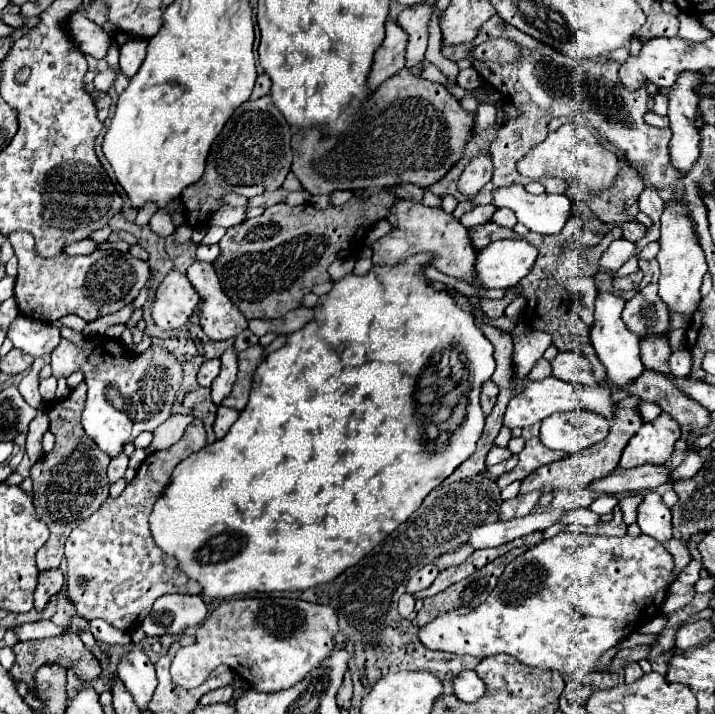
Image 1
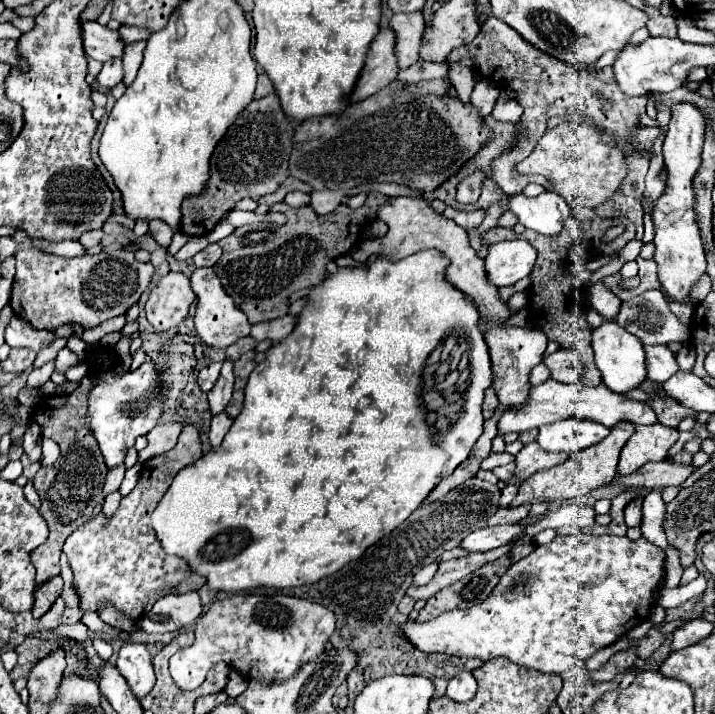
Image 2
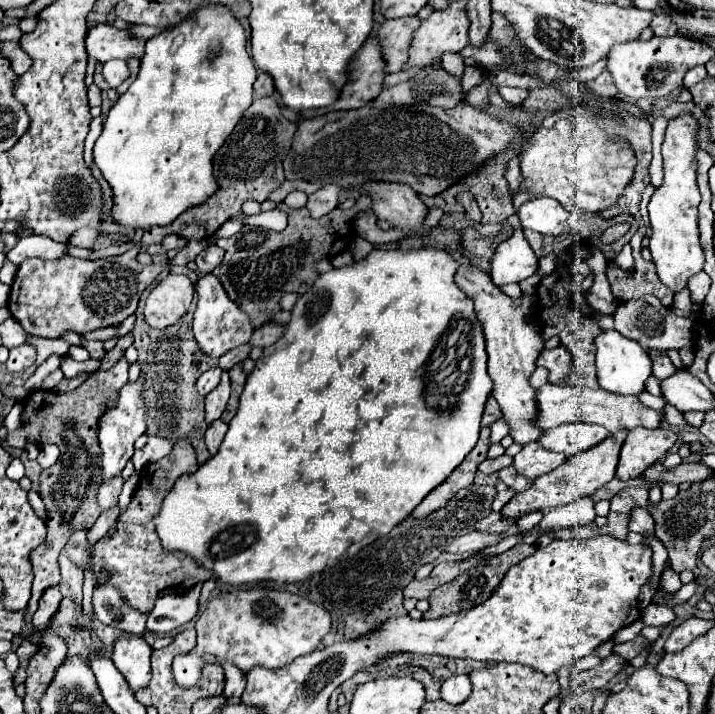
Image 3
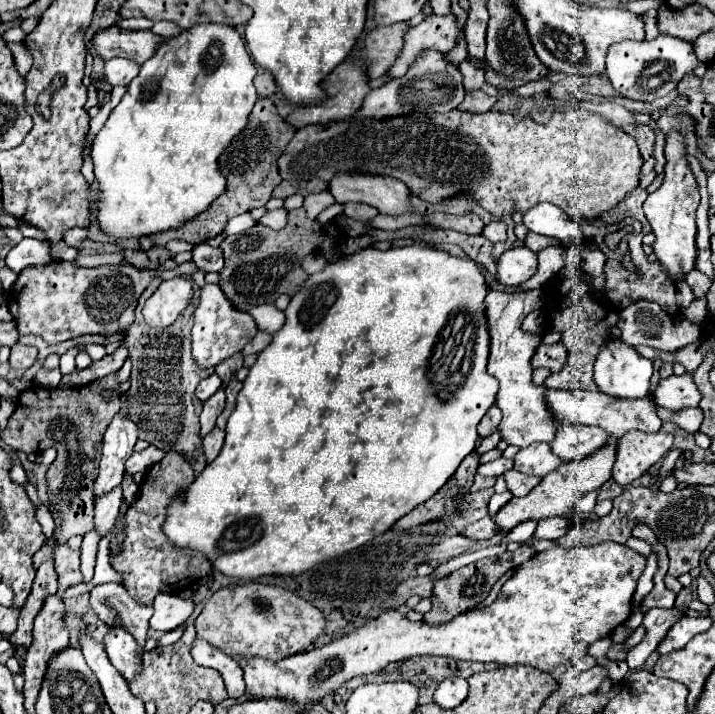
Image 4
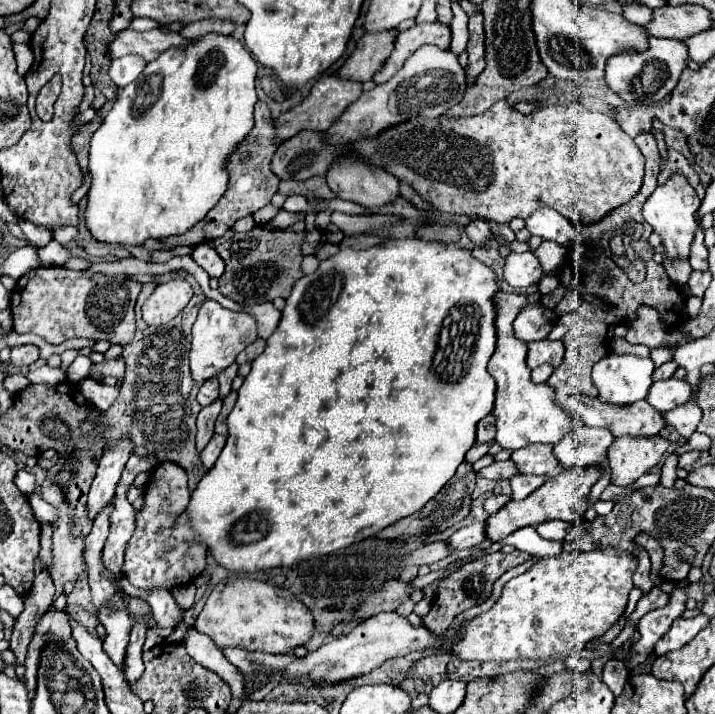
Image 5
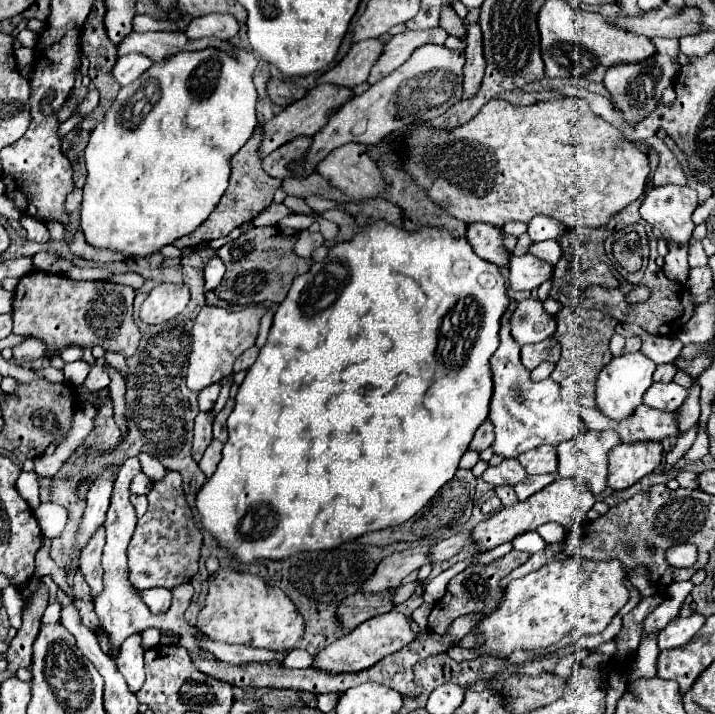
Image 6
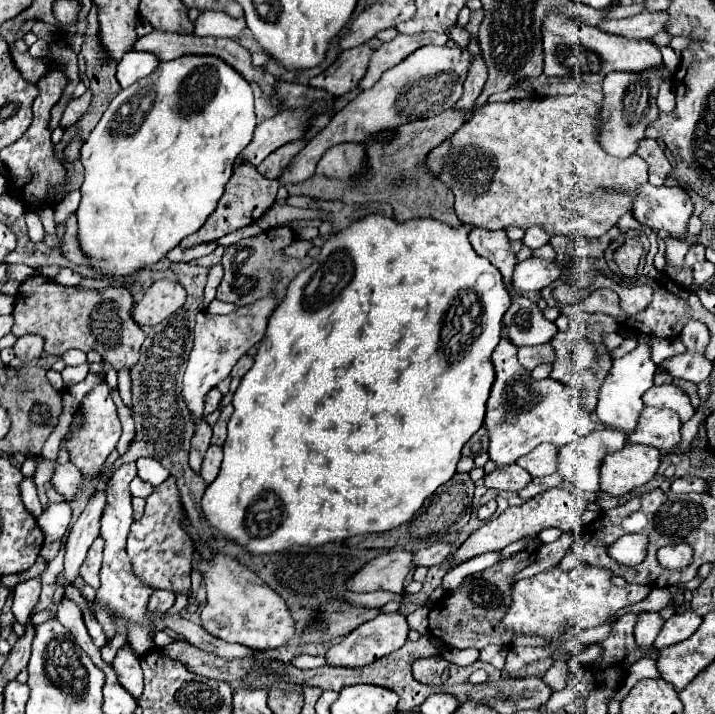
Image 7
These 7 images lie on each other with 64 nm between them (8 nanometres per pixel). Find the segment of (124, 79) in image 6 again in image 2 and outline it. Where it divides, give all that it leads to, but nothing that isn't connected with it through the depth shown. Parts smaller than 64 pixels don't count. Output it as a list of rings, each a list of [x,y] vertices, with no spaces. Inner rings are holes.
[[[112,58],[108,60],[100,74],[98,74],[98,84],[104,88],[114,88],[116,84],[120,84],[124,78],[124,70],[122,70],[122,60],[120,58]]]

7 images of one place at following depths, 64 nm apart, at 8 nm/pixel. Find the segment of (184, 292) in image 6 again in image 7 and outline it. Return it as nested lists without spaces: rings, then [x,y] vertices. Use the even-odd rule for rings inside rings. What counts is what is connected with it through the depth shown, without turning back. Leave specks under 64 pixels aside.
[[[168,278],[156,280],[132,306],[132,318],[138,326],[156,326],[184,304],[184,288]]]

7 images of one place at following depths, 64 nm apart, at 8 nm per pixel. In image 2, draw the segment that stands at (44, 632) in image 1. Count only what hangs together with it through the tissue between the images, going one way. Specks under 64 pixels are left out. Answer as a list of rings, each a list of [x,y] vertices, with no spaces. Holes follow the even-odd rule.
[[[76,622],[76,624],[66,624],[66,626],[58,626],[58,628],[56,628],[56,632],[58,632],[58,634],[70,636],[72,640],[78,640],[78,642],[86,640],[86,630],[88,630],[88,628],[86,628],[82,622]]]

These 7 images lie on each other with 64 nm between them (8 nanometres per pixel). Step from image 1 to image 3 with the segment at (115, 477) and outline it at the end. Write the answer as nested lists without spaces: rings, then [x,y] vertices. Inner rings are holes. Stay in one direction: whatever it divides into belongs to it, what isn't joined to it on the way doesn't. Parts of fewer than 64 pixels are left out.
[[[114,478],[112,482],[108,482],[108,486],[100,486],[100,492],[98,492],[98,506],[100,506],[100,514],[104,514],[106,510],[114,508],[118,504],[118,496],[122,492],[122,484],[124,480],[122,478]]]

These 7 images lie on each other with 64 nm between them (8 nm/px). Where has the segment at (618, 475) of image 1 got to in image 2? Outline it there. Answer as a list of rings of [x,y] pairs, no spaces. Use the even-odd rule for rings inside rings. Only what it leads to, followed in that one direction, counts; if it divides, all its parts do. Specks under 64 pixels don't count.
[[[648,462],[644,464],[636,474],[630,476],[618,476],[612,480],[612,484],[628,486],[628,488],[666,488],[666,486],[680,486],[686,482],[686,478],[696,472],[694,466],[684,466],[676,462]]]

